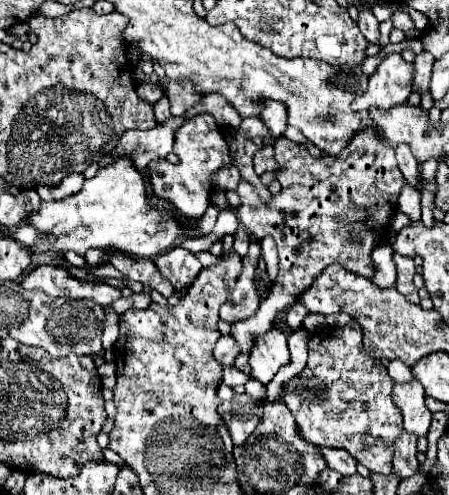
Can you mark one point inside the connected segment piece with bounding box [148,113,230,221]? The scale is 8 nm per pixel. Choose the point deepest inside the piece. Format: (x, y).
(202, 149)

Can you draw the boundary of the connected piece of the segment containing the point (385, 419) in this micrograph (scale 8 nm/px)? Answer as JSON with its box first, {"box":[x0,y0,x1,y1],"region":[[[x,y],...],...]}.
{"box":[284,321,402,473],"region":[[[350,321],[346,327],[328,327],[324,331],[318,331],[312,335],[308,349],[308,363],[302,373],[292,379],[292,395],[288,395],[288,403],[284,403],[296,417],[302,437],[316,447],[346,449],[358,463],[366,465],[374,473],[392,473],[392,445],[402,431],[402,413],[390,397],[392,379],[386,367],[380,363],[380,359],[366,355],[366,349],[362,347],[362,327]]]}

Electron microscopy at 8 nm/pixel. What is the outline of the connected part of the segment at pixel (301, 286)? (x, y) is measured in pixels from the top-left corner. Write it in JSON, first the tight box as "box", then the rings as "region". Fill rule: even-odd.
{"box":[232,131,406,353],"region":[[[358,131],[358,137],[354,137],[352,143],[348,143],[342,153],[334,157],[314,157],[304,145],[298,145],[284,135],[276,139],[274,151],[276,161],[282,167],[276,173],[282,191],[272,199],[272,203],[264,205],[254,191],[254,185],[244,179],[236,189],[242,199],[238,219],[242,221],[244,229],[254,233],[254,237],[272,235],[276,239],[280,257],[278,277],[268,297],[260,303],[256,315],[232,325],[234,341],[242,353],[250,351],[254,337],[262,331],[268,331],[278,311],[290,307],[330,263],[340,263],[350,272],[373,278],[370,251],[384,239],[384,229],[388,229],[388,223],[396,211],[398,193],[406,185],[402,171],[398,171],[394,149],[386,147],[378,135],[374,135],[374,131]],[[352,207],[360,207],[364,213],[350,213]],[[336,217],[342,217],[342,221],[336,221]],[[350,223],[362,223],[354,229],[362,233],[362,243],[348,243],[350,231],[344,227]]]}

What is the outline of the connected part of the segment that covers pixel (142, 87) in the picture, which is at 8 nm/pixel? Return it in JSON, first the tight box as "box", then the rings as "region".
{"box":[136,83,164,105],"region":[[[140,83],[136,87],[136,91],[138,91],[140,99],[144,99],[144,101],[148,101],[152,105],[164,95],[164,87],[162,85],[154,85],[154,83]]]}

